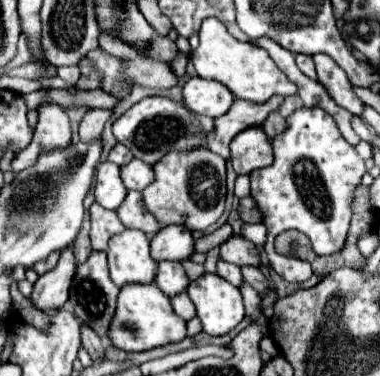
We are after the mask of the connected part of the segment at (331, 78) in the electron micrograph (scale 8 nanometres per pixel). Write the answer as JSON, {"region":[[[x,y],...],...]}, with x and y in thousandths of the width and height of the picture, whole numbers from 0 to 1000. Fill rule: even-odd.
{"region":[[[829,144],[824,149],[829,176],[834,176],[834,207],[839,223],[855,229],[866,255],[934,309],[950,309],[955,298],[955,271],[929,250],[929,229],[918,223],[908,191],[855,144]]]}

